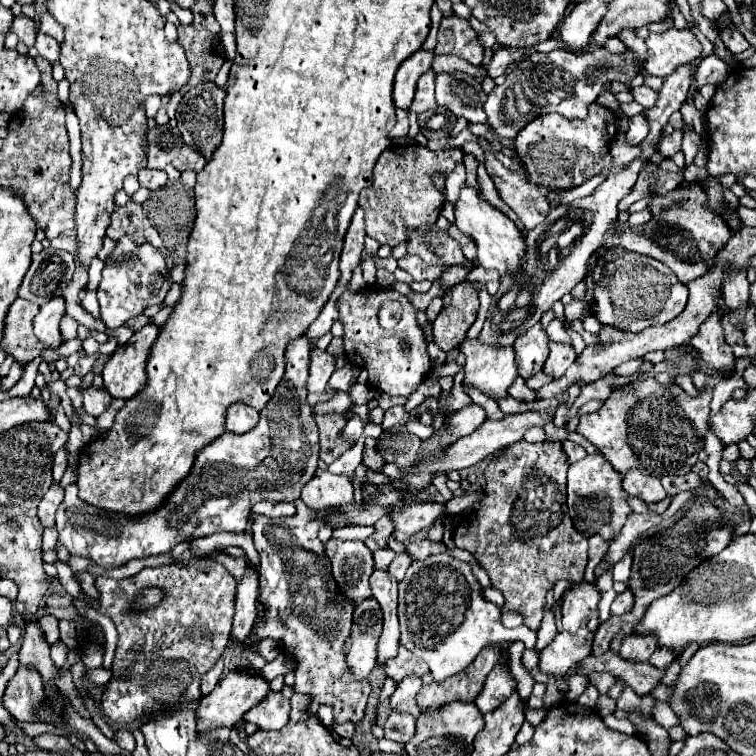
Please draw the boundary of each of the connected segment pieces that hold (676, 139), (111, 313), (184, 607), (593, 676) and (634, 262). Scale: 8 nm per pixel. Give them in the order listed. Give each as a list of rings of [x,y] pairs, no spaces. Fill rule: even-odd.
[[[675,130],[673,134],[665,136],[661,142],[659,142],[659,150],[665,158],[671,158],[675,152],[681,150],[681,140],[683,140],[683,130]]]
[[[123,236],[121,240],[117,240],[115,250],[105,260],[103,278],[97,288],[101,320],[107,328],[119,328],[129,318],[141,314],[145,308],[161,304],[169,286],[171,278],[165,256],[161,256],[161,252],[157,252],[151,244],[137,244],[131,236]]]
[[[211,558],[173,562],[159,568],[145,568],[139,574],[113,580],[95,578],[99,600],[83,594],[93,610],[113,620],[119,642],[113,660],[113,678],[101,696],[101,712],[115,726],[129,726],[147,712],[163,712],[175,704],[191,704],[201,698],[201,676],[217,664],[229,644],[235,612],[235,578]],[[159,588],[163,598],[149,610],[135,610],[135,598],[147,590]]]
[[[592,672],[588,678],[600,694],[606,694],[616,682],[616,678],[608,672]]]
[[[627,252],[625,256],[615,258],[613,260],[613,280],[617,280],[617,284],[609,284],[609,288],[605,288],[605,284],[601,284],[601,288],[595,288],[593,314],[601,324],[613,324],[629,332],[641,332],[649,326],[667,324],[669,320],[677,318],[685,310],[687,286],[679,282],[673,270],[669,270],[665,264],[661,264],[655,258],[635,254],[635,252]],[[661,296],[667,296],[663,304],[661,304]]]

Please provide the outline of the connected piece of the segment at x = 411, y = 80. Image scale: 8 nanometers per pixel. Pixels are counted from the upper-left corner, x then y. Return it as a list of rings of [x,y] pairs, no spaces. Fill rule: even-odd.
[[[419,50],[415,54],[411,54],[397,70],[395,74],[395,86],[393,86],[393,102],[395,106],[407,110],[413,94],[415,94],[415,84],[419,80],[421,74],[431,70],[431,62],[433,62],[435,52],[433,50]]]

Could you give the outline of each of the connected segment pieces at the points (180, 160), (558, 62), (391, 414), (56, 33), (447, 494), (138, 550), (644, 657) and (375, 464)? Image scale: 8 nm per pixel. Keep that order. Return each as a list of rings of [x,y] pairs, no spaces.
[[[183,146],[181,152],[179,152],[179,156],[173,160],[173,166],[175,166],[179,172],[185,172],[185,170],[195,170],[195,172],[199,172],[205,164],[207,164],[205,158],[203,158],[199,152],[195,152],[193,148],[189,148],[189,146]]]
[[[603,46],[585,52],[565,52],[565,48],[547,54],[533,52],[529,60],[521,62],[521,66],[489,94],[487,102],[483,104],[487,124],[493,126],[493,130],[501,138],[515,138],[527,122],[535,120],[541,114],[557,112],[569,120],[583,120],[587,116],[589,104],[595,102],[599,92],[603,90],[603,84],[619,80],[629,90],[633,90],[631,80],[637,76],[637,68],[637,58],[629,48],[621,54],[613,54]]]
[[[397,405],[385,411],[382,428],[389,430],[393,428],[393,426],[408,423],[410,419],[411,416],[409,412],[405,410],[404,406]]]
[[[41,14],[41,16],[39,16],[39,30],[45,32],[45,34],[49,34],[49,36],[53,36],[53,38],[61,44],[61,40],[63,40],[61,26],[59,26],[49,14]]]
[[[437,473],[432,480],[432,484],[438,489],[438,491],[442,494],[445,500],[451,500],[453,496],[451,496],[451,490],[449,490],[446,485],[447,480],[448,477],[446,474]]]
[[[305,336],[287,344],[285,376],[273,400],[261,410],[259,424],[241,436],[225,432],[221,438],[201,448],[191,472],[159,508],[139,516],[109,512],[79,500],[77,484],[69,484],[65,488],[65,500],[57,510],[59,544],[65,546],[71,556],[91,558],[101,568],[115,568],[133,558],[165,554],[191,538],[217,532],[241,534],[247,526],[251,506],[267,500],[267,496],[283,496],[283,502],[295,502],[303,484],[315,476],[319,462],[319,432],[305,390],[309,352],[311,344]]]
[[[627,636],[623,640],[623,648],[619,650],[619,656],[629,662],[647,662],[655,650],[657,650],[657,642],[653,636]]]
[[[365,438],[365,450],[363,450],[363,466],[367,470],[373,470],[373,472],[381,472],[381,468],[385,466],[385,460],[381,460],[379,452],[375,450],[377,446],[377,440],[375,438]]]

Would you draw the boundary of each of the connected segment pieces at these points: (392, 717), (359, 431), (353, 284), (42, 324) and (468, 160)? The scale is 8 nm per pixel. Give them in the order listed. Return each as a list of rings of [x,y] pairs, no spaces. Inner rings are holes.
[[[391,712],[383,730],[387,740],[397,740],[401,744],[407,744],[415,736],[415,718]]]
[[[353,414],[353,416],[349,418],[349,422],[347,422],[347,426],[343,428],[343,436],[345,436],[345,438],[355,438],[355,440],[359,440],[359,438],[363,436],[365,426],[367,426],[367,424],[363,422],[363,418],[357,416],[357,414]]]
[[[360,266],[356,267],[352,273],[352,278],[349,282],[348,289],[351,292],[358,292],[366,288],[366,283],[362,276],[362,271]]]
[[[53,298],[47,304],[41,306],[39,314],[35,316],[33,328],[35,328],[35,336],[39,338],[39,342],[47,348],[57,348],[61,346],[61,332],[59,332],[59,322],[61,316],[65,314],[65,302],[63,298]]]
[[[465,154],[463,164],[465,164],[465,168],[467,168],[467,184],[469,184],[469,186],[473,186],[473,190],[483,198],[483,192],[481,192],[479,182],[477,182],[477,166],[479,166],[479,162],[475,160],[475,156],[473,156],[473,154]]]

